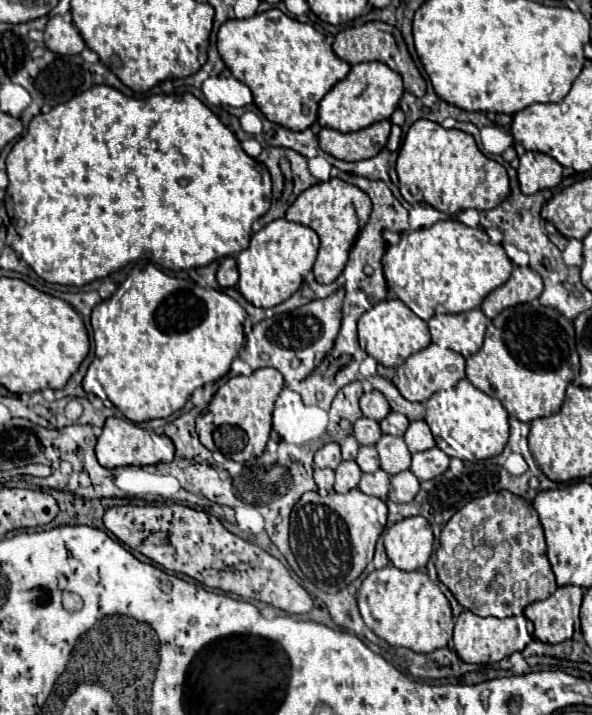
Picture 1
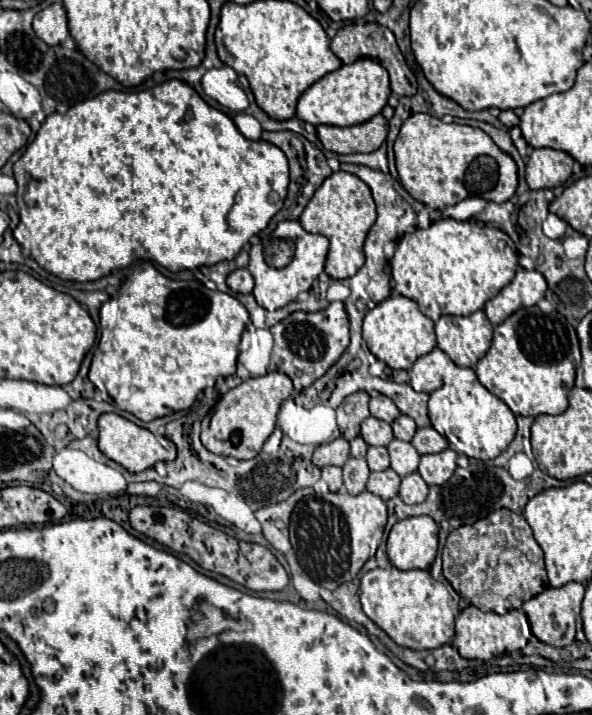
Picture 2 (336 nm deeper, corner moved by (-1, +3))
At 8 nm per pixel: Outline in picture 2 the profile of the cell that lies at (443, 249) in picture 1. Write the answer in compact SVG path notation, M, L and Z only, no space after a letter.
M441 218L427 230L415 228L407 232L395 248L391 258L395 288L415 300L419 310L431 320L439 320L443 314L467 316L481 310L515 276L517 252L509 236L500 229L477 223L480 222L474 219L459 222Z

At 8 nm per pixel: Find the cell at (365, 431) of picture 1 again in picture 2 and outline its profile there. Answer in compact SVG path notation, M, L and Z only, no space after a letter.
M369 416L361 424L361 436L369 446L387 446L393 440L393 430L391 424Z

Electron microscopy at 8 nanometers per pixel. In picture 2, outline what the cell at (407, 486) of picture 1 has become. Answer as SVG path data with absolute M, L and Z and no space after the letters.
M417 472L405 476L401 480L399 498L405 504L419 504L419 502L423 502L427 498L427 484L425 484L425 480Z

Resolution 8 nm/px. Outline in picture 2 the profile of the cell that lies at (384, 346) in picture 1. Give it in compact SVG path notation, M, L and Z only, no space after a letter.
M391 296L367 312L363 320L363 340L369 350L393 370L409 370L419 356L437 346L433 320L421 314L419 306L405 296Z

